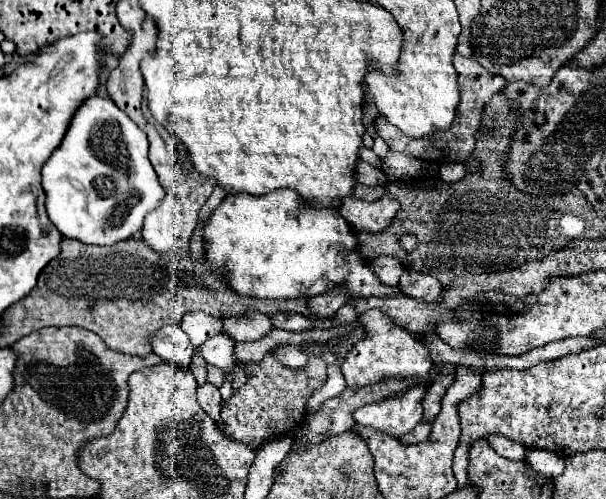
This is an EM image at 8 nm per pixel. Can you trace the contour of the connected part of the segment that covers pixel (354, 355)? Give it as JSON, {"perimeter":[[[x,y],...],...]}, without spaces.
{"perimeter":[[[367,310],[359,320],[365,326],[365,338],[357,342],[355,348],[349,352],[349,356],[343,360],[343,374],[345,374],[347,386],[361,388],[367,384],[375,384],[385,376],[423,376],[425,378],[429,374],[429,370],[433,368],[429,350],[421,342],[417,342],[413,334],[395,326],[391,318],[385,316],[381,310]]]}

